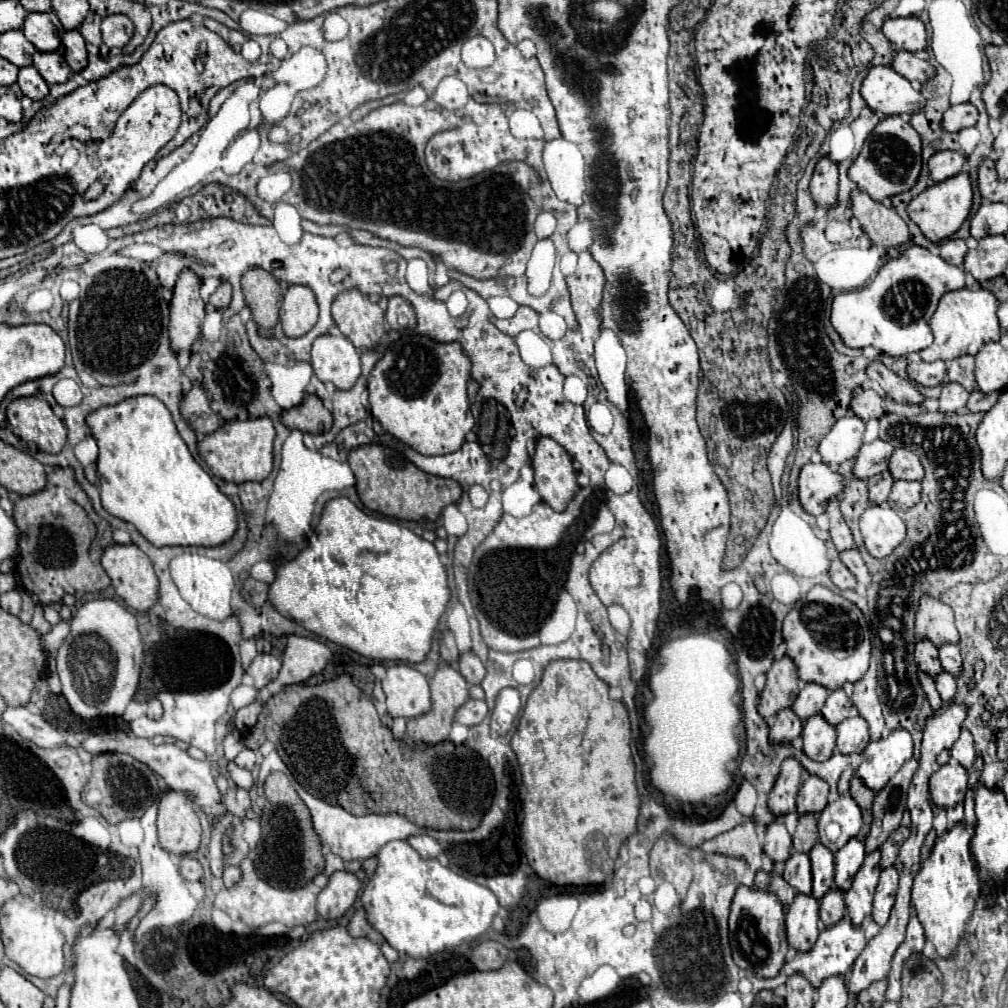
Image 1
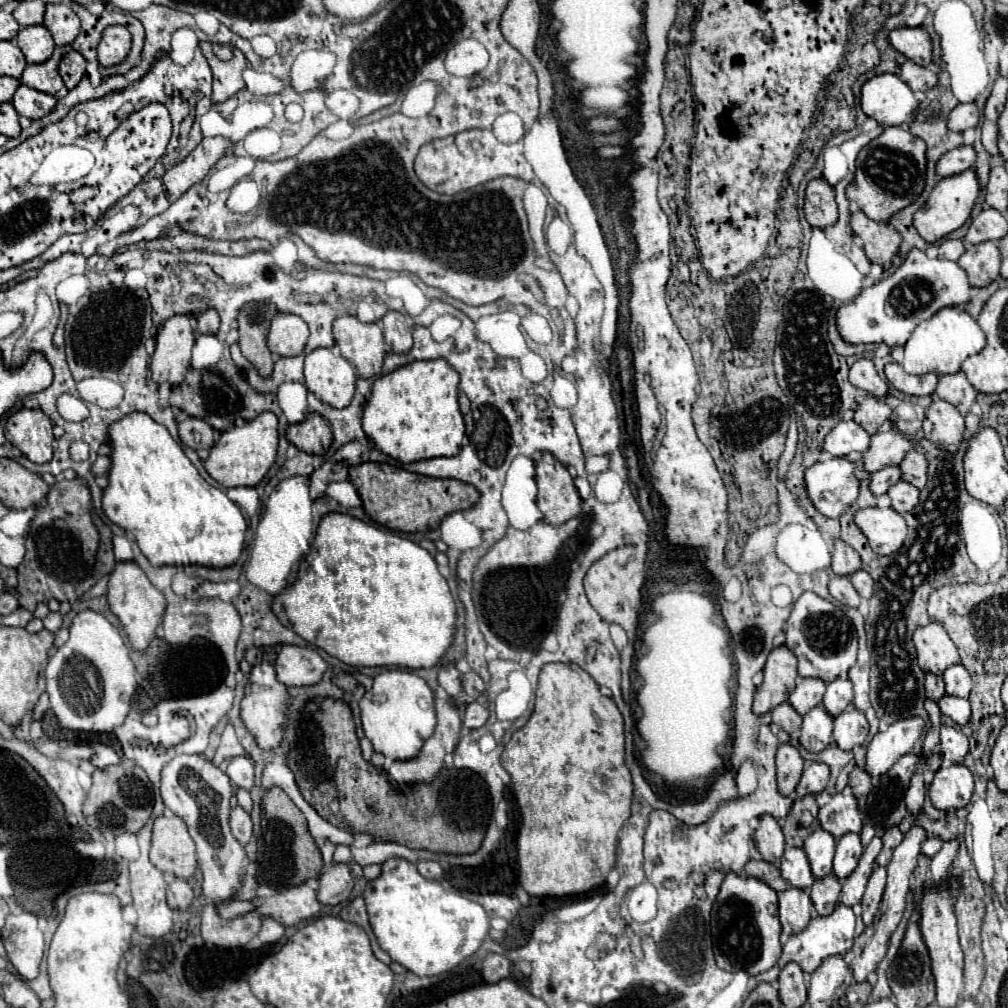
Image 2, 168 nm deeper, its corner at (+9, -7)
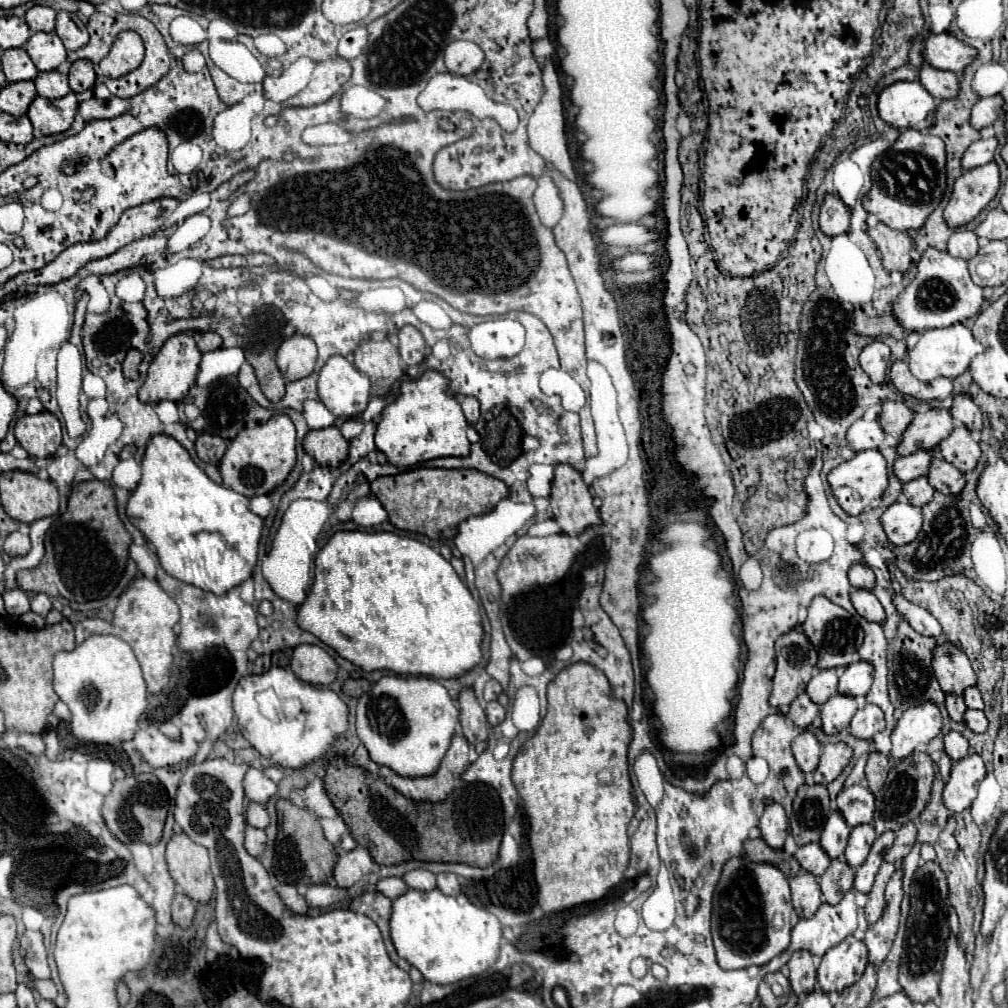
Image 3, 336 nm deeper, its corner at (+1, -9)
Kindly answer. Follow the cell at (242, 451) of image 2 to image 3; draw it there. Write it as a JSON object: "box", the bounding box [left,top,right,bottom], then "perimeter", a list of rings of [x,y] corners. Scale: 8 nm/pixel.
{"box":[219,414,295,498],"perimeter":[[[275,414],[255,428],[243,428],[231,440],[225,456],[221,458],[219,472],[225,486],[251,498],[255,494],[269,494],[275,486],[279,486],[289,476],[295,458],[295,426],[289,416]]]}

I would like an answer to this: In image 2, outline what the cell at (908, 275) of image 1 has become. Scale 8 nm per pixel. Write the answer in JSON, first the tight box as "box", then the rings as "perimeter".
{"box":[837,248,971,346],"perimeter":[[[913,248],[895,274],[877,282],[875,286],[865,288],[853,302],[839,308],[837,328],[843,340],[851,344],[885,342],[889,346],[903,346],[919,322],[935,316],[935,312],[941,308],[967,304],[969,292],[971,284],[957,262],[927,258],[925,252]]]}

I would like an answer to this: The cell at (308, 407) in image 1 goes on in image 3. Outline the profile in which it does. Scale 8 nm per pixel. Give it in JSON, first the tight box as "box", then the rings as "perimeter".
{"box":[303,426,349,468],"perimeter":[[[337,426],[309,430],[303,438],[303,448],[319,466],[327,468],[335,468],[345,462],[349,452],[349,444]]]}

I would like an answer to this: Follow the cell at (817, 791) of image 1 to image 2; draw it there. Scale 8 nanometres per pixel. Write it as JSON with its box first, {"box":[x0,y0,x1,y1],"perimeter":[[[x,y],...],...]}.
{"box":[797,762,829,798],"perimeter":[[[809,762],[797,786],[797,796],[803,798],[805,794],[817,794],[827,786],[827,782],[829,782],[829,766],[823,762]]]}

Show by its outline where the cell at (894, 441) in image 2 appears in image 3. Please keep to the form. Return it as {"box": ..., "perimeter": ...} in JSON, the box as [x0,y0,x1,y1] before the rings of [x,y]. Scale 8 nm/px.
{"box":[897,410,953,456],"perimeter":[[[929,410],[925,414],[915,414],[911,424],[901,436],[901,442],[897,444],[897,454],[907,456],[917,450],[933,450],[939,446],[943,438],[953,430],[953,418],[949,410],[935,412]]]}

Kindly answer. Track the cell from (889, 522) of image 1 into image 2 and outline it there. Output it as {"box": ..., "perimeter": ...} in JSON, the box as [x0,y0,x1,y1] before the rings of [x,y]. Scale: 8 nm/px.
{"box":[855,508,907,554],"perimeter":[[[865,508],[855,514],[857,526],[867,536],[877,554],[893,554],[903,546],[907,536],[905,518],[893,508]]]}

